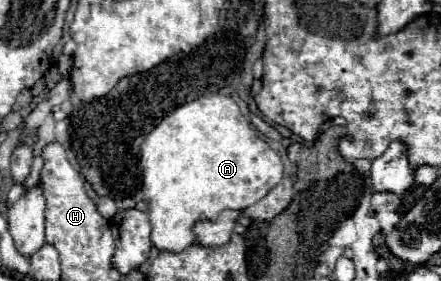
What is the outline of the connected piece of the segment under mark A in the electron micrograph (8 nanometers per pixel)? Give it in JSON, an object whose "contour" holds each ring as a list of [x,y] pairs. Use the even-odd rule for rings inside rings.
{"contour":[[[207,94],[179,106],[165,116],[141,144],[143,194],[153,232],[151,242],[159,250],[181,252],[195,242],[191,226],[197,220],[215,220],[223,210],[243,210],[265,198],[283,178],[281,156],[259,136],[241,114],[237,102],[227,94]]]}

